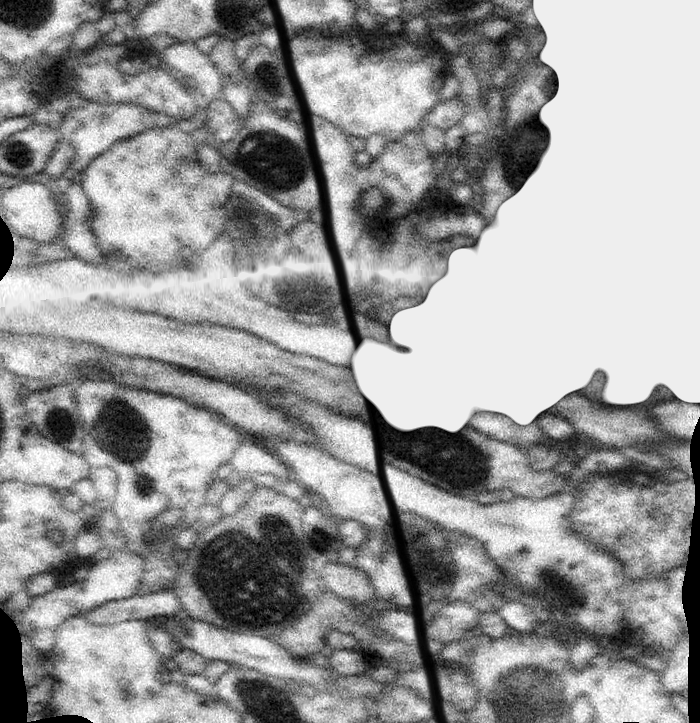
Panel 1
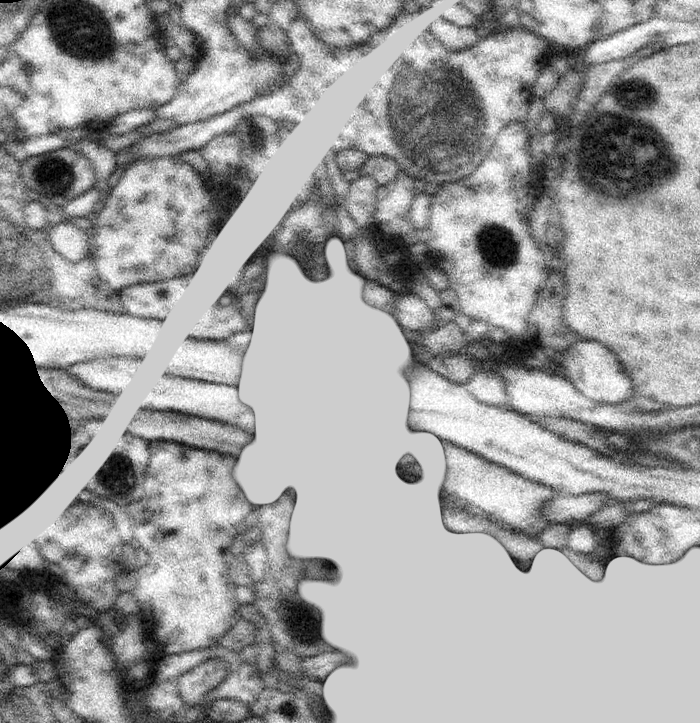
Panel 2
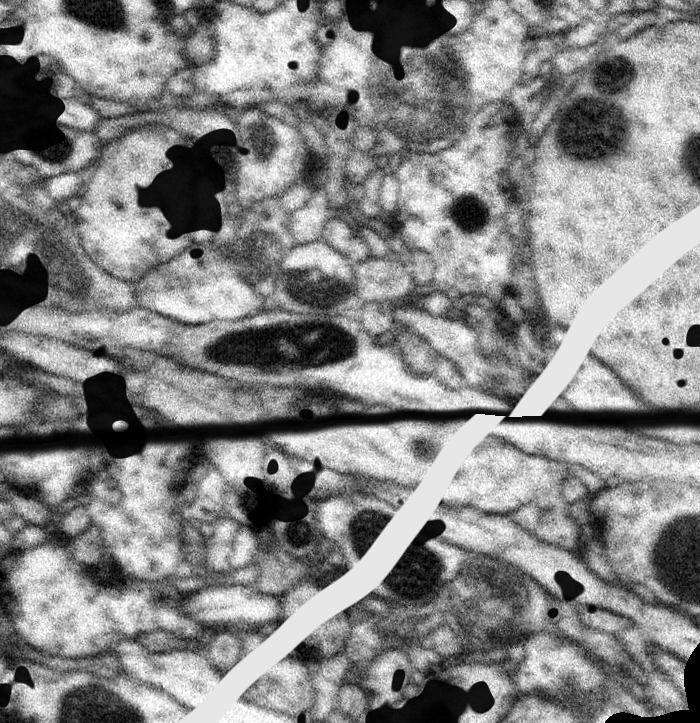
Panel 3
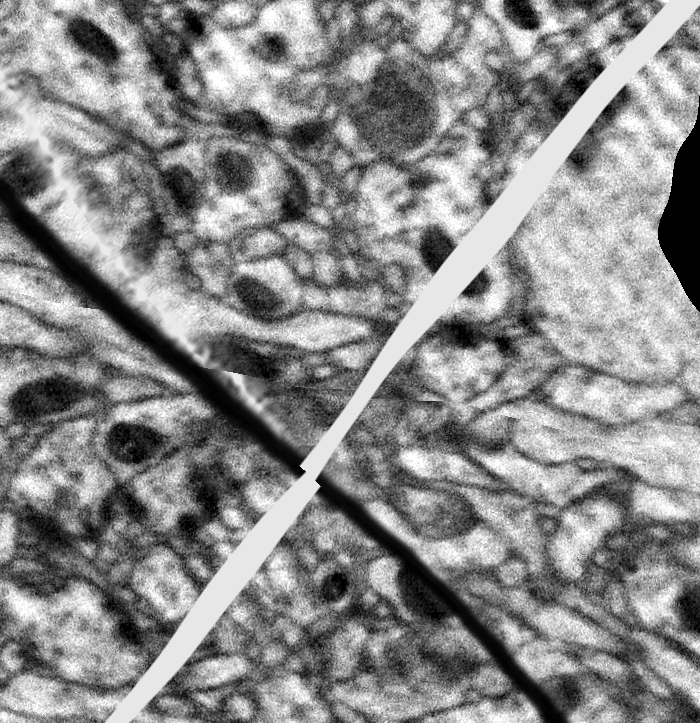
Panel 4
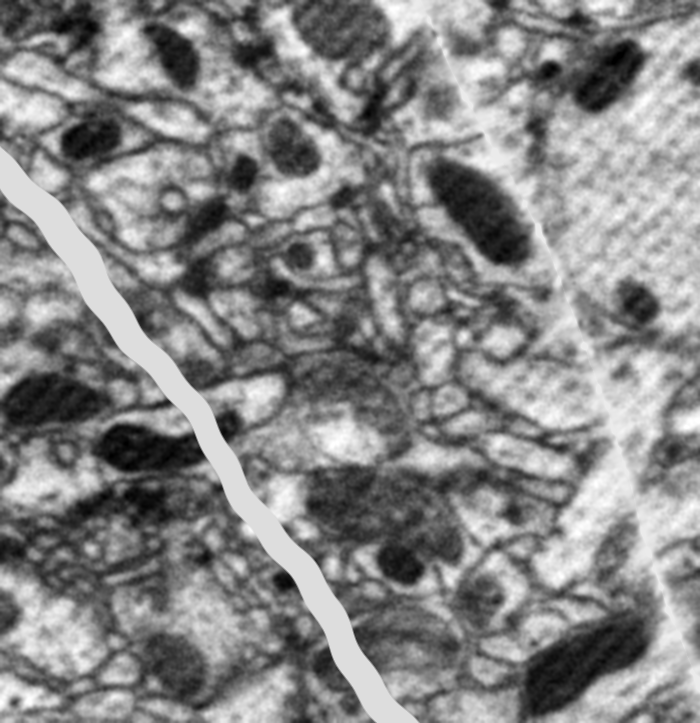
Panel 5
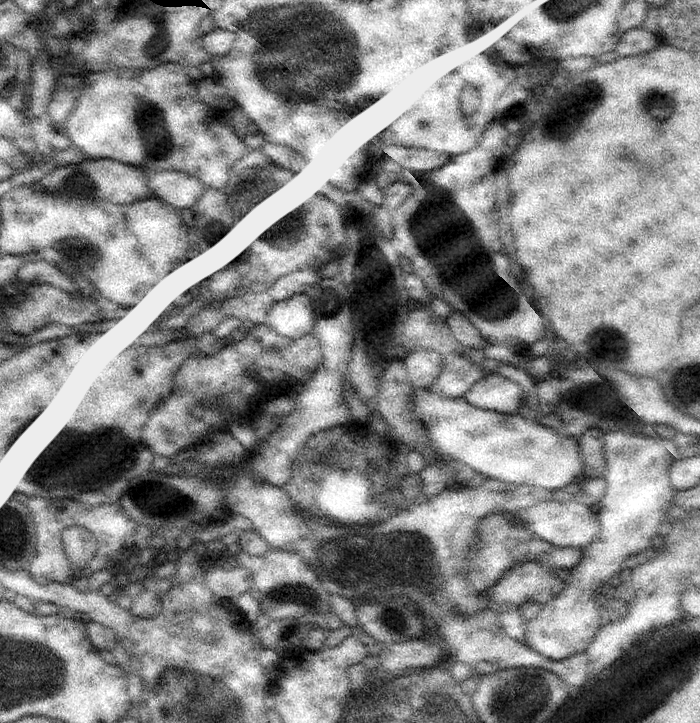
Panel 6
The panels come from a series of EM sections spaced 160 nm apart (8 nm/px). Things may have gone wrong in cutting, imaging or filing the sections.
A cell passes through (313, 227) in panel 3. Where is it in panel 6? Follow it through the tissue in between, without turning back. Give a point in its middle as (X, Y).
(293, 284)

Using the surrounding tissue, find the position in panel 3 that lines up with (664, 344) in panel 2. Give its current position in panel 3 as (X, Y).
(648, 353)

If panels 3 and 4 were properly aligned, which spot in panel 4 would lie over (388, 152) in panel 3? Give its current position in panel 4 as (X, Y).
(357, 168)

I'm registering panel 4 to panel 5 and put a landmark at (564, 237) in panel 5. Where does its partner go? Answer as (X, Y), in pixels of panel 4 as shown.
(540, 282)

